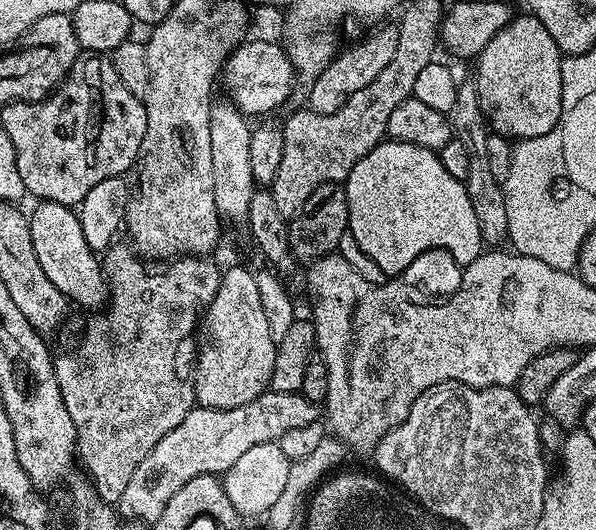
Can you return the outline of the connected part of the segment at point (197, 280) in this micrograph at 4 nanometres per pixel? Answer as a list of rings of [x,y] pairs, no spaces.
[[[115,241],[106,248],[101,256],[102,271],[106,274],[106,282],[110,285],[110,298],[104,309],[97,313],[87,314],[86,324],[82,327],[82,336],[78,339],[78,344],[71,351],[57,352],[54,355],[54,372],[56,373],[56,385],[60,385],[60,397],[64,397],[64,409],[68,409],[68,417],[72,417],[72,425],[76,425],[76,437],[78,438],[78,450],[76,452],[77,462],[87,471],[89,482],[92,484],[98,496],[105,503],[114,505],[124,489],[128,486],[128,480],[132,478],[132,473],[140,466],[140,461],[156,449],[156,441],[160,437],[168,437],[184,417],[196,406],[194,398],[194,364],[196,356],[200,350],[199,340],[194,340],[194,330],[199,330],[200,320],[203,318],[207,305],[216,297],[216,289],[220,289],[223,268],[217,267],[213,263],[213,258],[201,255],[179,255],[169,261],[147,261],[143,256],[134,250],[129,242]]]

